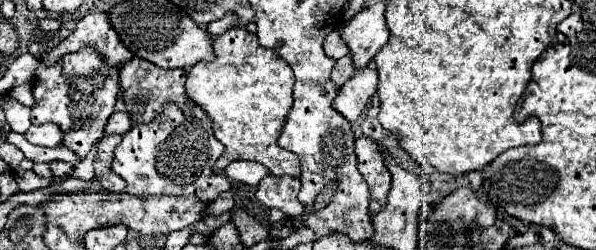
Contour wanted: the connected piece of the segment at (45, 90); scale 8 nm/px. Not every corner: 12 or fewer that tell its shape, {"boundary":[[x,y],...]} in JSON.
{"boundary":[[92,48],[34,80],[32,124],[82,160],[114,112],[116,70]]}

